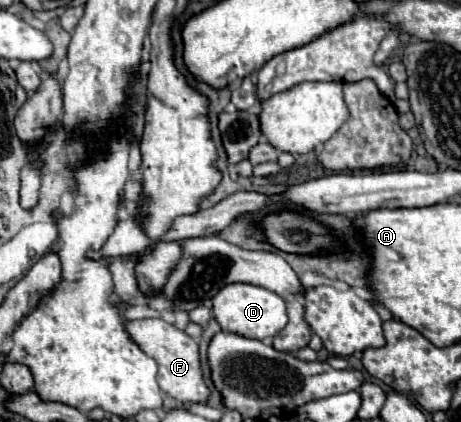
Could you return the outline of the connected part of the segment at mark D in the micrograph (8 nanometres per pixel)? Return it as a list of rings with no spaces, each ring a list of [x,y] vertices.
[[[226,284],[226,288],[212,298],[212,312],[224,332],[234,332],[256,340],[276,336],[288,322],[284,300],[274,292],[252,284]]]

